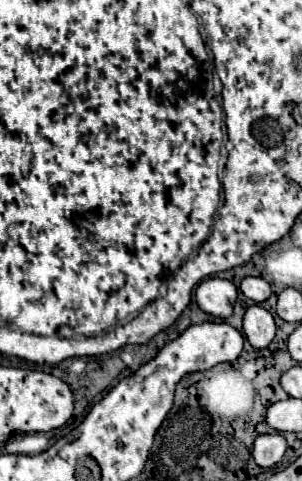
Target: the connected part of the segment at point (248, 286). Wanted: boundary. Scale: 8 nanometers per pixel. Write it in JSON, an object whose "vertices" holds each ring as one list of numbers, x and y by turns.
{"vertices":[[245,277,241,281,241,291,247,299,255,301,255,303,263,303,271,297,271,287,265,279,261,277]]}

